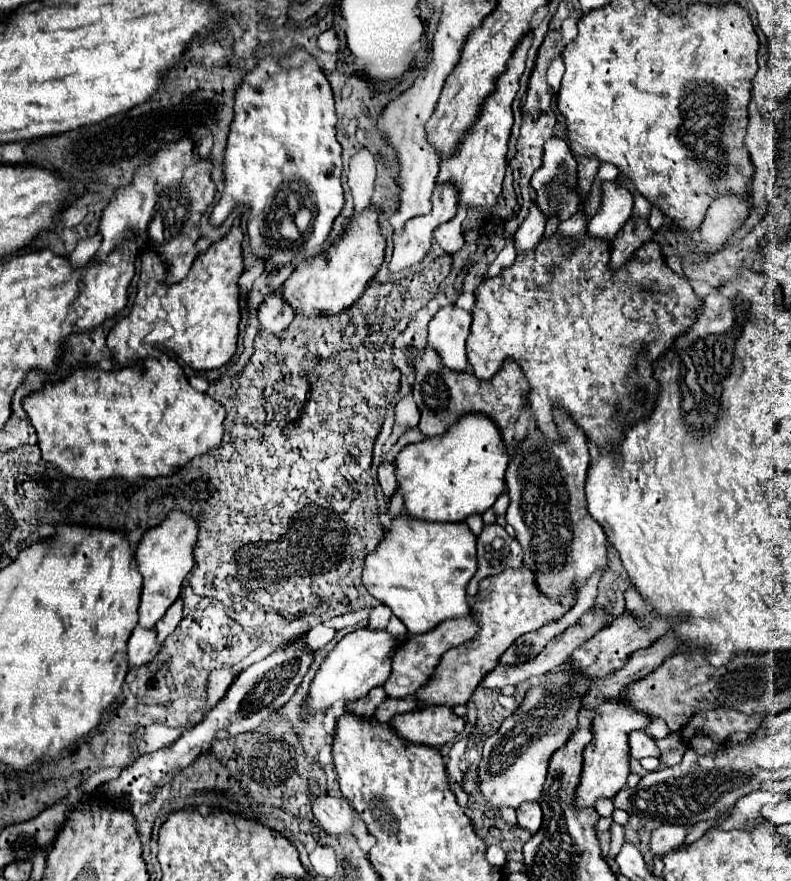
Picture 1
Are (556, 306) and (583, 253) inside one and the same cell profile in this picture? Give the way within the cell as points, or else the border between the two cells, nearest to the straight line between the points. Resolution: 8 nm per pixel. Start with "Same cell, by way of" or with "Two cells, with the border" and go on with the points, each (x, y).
Same cell, by way of (559, 301), (569, 266)

